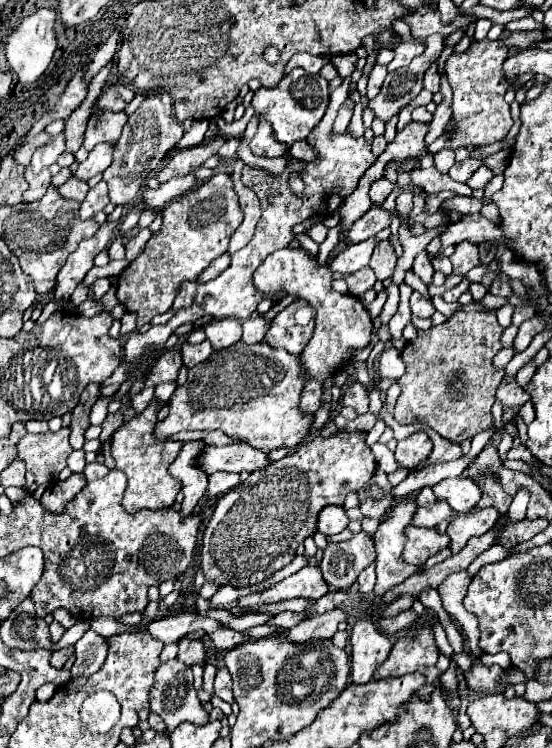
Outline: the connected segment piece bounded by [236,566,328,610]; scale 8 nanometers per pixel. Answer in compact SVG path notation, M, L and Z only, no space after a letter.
M304 566L296 574L284 578L278 584L272 584L270 588L262 592L254 592L248 596L242 596L236 602L236 608L248 610L254 606L266 606L282 600L292 600L292 598L312 598L318 600L328 592L328 586L316 566Z

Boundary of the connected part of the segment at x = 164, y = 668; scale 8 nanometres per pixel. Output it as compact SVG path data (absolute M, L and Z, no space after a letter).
M168 660L162 662L156 670L156 680L150 692L150 708L154 714L158 714L166 728L172 732L172 728L176 728L182 722L192 722L196 726L204 726L208 724L210 716L204 710L202 702L198 700L198 694L194 690L194 676L192 676L192 668L188 668L186 664L180 664L180 660Z

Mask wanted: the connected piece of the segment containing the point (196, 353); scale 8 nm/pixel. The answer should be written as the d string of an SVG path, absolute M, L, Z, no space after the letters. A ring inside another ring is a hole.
M204 340L202 344L196 344L196 346L184 342L182 344L182 360L184 360L184 366L186 368L192 368L192 366L208 360L210 352L212 352L212 346L210 346L208 340Z

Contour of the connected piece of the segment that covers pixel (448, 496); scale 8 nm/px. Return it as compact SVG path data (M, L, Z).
M446 478L432 486L438 500L448 500L454 512L472 512L482 498L480 486L472 478Z

